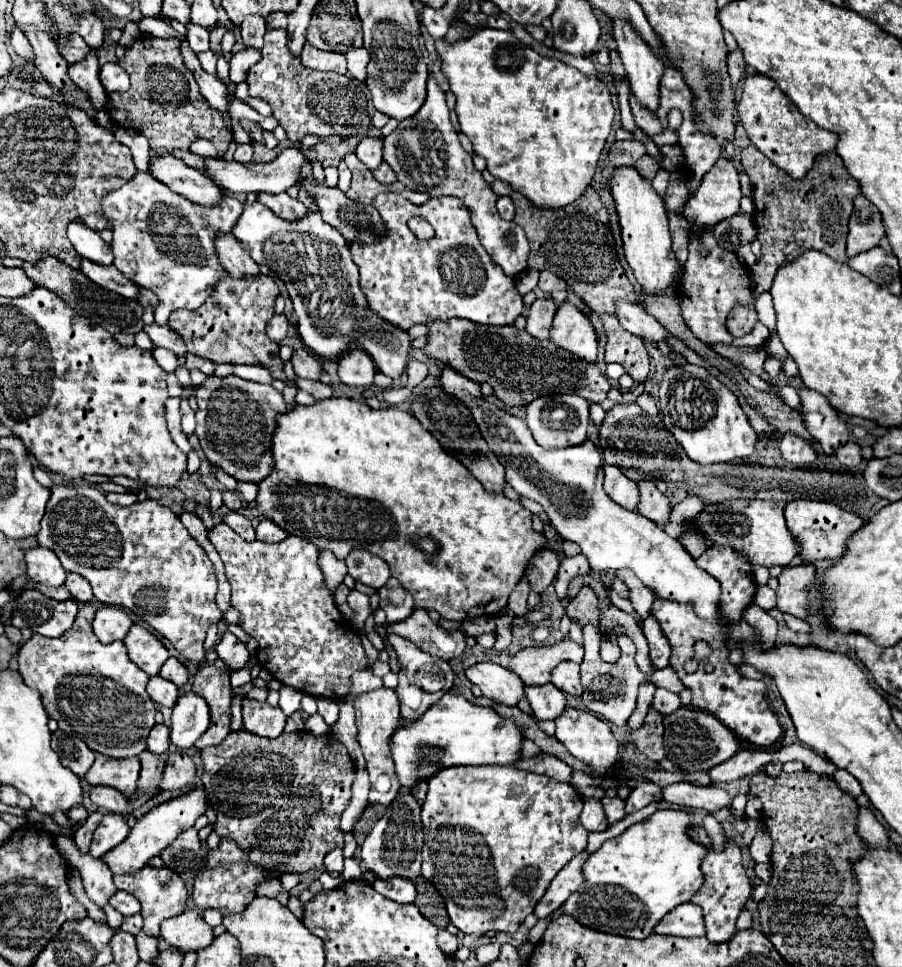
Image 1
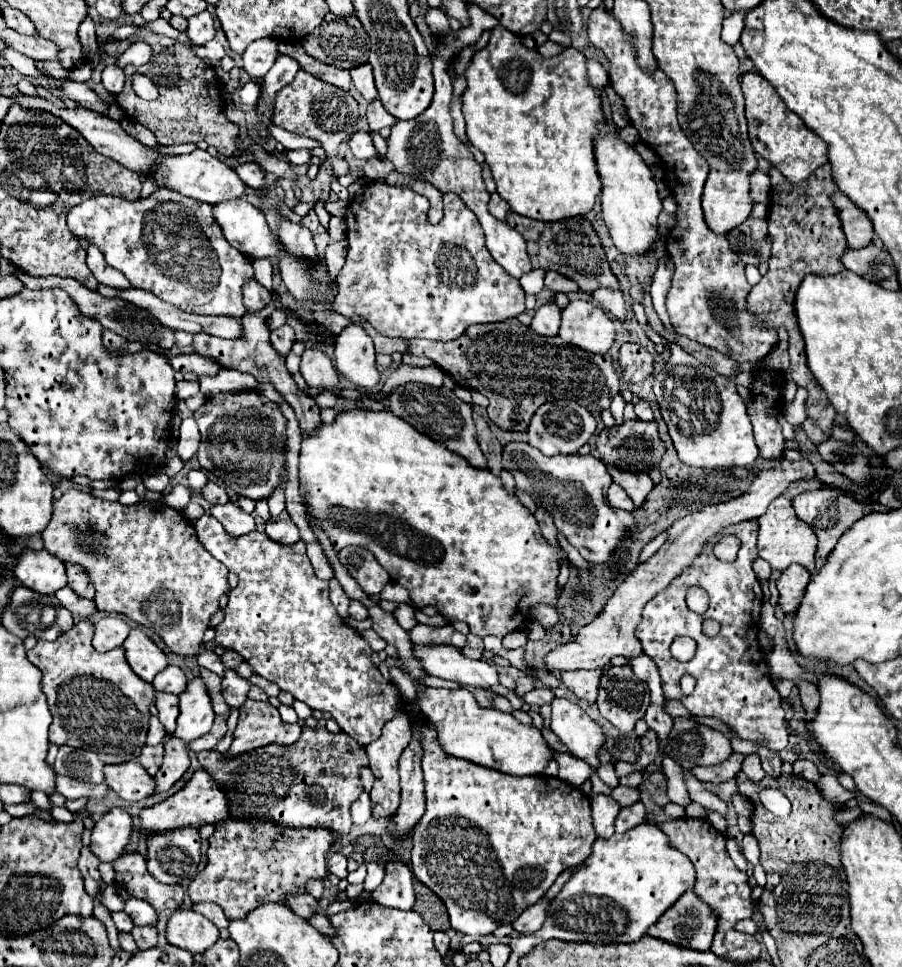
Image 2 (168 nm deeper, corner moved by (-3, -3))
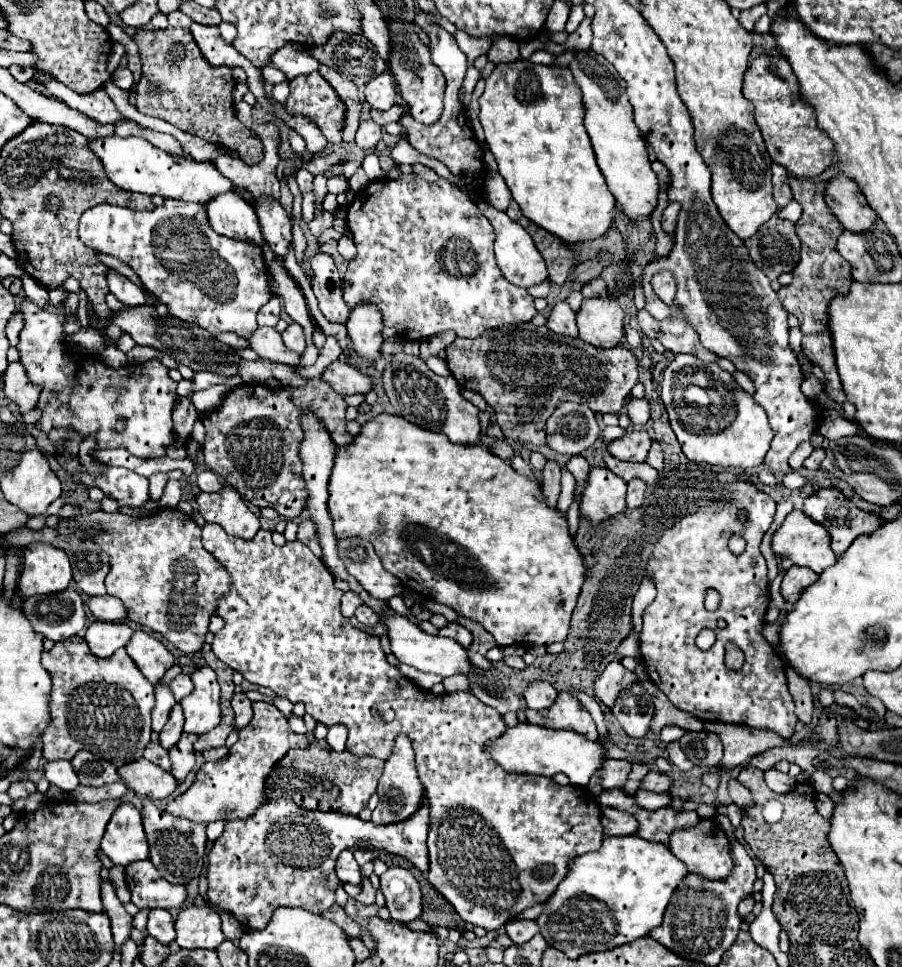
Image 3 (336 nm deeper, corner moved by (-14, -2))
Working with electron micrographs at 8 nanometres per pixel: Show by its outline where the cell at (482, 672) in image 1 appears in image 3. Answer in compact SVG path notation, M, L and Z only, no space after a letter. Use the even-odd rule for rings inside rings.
M398 613L386 615L384 625L388 627L392 653L396 655L396 659L400 663L412 665L412 667L416 667L416 669L420 669L424 673L434 673L434 675L440 675L440 677L452 677L452 675L458 675L458 673L468 675L468 673L472 673L476 669L476 665L468 659L468 651L462 645L458 645L456 641L446 639L446 637L428 635L422 629L418 629L412 621L408 621L406 617L402 617Z

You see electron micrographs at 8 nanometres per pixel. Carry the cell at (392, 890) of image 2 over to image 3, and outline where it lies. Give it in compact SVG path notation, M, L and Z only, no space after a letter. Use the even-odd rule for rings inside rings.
M388 867L388 871L380 875L380 889L386 897L386 907L392 919L408 923L420 917L422 913L420 885L410 869Z

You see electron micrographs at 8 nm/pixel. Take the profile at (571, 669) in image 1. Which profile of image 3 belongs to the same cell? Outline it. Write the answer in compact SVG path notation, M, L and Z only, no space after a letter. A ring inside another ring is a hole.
M612 661L608 663L608 667L604 669L604 673L594 681L594 695L606 705L612 707L618 693L622 689L626 689L628 685L636 683L636 673L628 671L620 661Z

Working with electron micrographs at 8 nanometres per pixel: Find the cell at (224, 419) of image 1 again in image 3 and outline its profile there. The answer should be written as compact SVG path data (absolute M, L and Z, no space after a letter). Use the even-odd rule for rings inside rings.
M320 377L312 379L308 387L284 387L280 393L258 385L240 385L226 395L218 411L212 411L202 419L206 427L202 453L208 469L250 499L252 505L274 507L282 517L288 519L300 515L308 493L304 493L302 465L298 455L302 441L298 417L300 409L306 405L314 411L322 409L322 421L328 425L336 445L348 445L348 441L352 441L352 435L344 427L344 413L348 405Z

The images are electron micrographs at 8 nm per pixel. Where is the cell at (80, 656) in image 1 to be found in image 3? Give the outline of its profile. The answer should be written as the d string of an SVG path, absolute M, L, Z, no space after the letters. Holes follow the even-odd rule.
M72 635L66 641L56 641L50 651L42 651L42 665L52 675L52 699L50 699L52 725L48 727L48 733L44 733L44 749L42 749L48 761L58 759L70 761L80 749L88 749L96 753L96 757L112 761L116 767L122 767L142 757L152 735L150 713L154 709L156 697L154 685L140 673L140 669L130 659L124 647L118 649L112 657L102 659L90 653L84 637Z

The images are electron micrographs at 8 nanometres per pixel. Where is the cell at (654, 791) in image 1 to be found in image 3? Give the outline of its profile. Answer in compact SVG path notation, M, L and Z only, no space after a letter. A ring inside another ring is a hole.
M604 809L602 811L602 825L604 825L604 833L614 837L614 835L634 835L638 829L638 821L632 813L626 811L618 811L618 809Z

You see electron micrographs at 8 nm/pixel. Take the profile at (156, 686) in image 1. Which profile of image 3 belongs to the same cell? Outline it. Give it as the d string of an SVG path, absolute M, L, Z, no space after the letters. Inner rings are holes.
M176 703L174 709L170 711L170 719L166 723L166 727L160 733L160 743L164 745L164 749L172 749L172 745L176 745L176 741L182 735L182 727L184 727L184 715L182 715L182 705Z

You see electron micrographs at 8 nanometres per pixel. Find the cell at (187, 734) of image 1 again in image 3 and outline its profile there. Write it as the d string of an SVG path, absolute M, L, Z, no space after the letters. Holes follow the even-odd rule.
M208 665L192 673L192 683L194 691L180 701L186 717L184 731L202 735L220 725L220 687Z

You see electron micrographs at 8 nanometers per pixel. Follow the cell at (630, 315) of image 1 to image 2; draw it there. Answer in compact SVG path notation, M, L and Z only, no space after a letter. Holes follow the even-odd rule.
M597 288L589 294L593 298L593 302L597 302L605 312L609 312L611 316L615 316L617 320L625 320L625 302L623 302L623 294L619 290L609 290L609 288Z

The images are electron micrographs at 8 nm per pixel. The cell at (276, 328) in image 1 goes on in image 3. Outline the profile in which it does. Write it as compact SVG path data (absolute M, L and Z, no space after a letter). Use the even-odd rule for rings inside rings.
M290 323L290 327L282 333L282 341L290 351L294 351L298 355L304 353L306 343L304 343L304 335L302 335L302 327L298 323Z

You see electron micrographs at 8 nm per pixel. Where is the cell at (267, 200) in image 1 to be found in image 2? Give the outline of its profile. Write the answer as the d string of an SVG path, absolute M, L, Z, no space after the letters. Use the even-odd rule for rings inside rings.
M281 220L279 234L281 234L281 242L285 244L285 252L291 252L291 256L303 258L307 262L315 262L319 258L313 236L311 236L309 228L305 228L303 224L299 224L299 222L293 224L291 220Z

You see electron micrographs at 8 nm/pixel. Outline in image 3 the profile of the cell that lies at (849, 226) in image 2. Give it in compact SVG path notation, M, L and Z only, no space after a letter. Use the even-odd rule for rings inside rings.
M842 173L828 181L824 199L844 229L864 233L874 227L876 213L866 205L858 185Z

